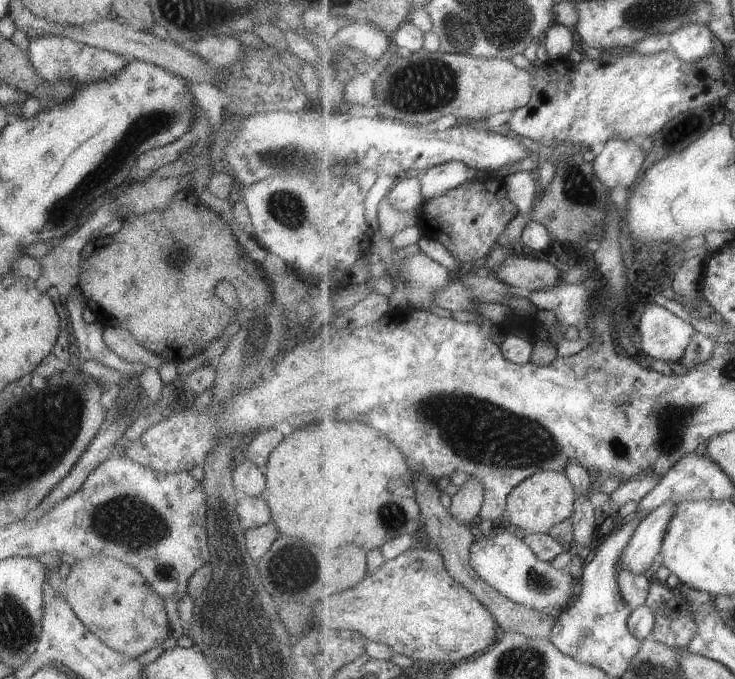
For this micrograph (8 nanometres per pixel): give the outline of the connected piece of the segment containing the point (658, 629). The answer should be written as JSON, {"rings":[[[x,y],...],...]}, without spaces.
{"rings":[[[653,580],[645,605],[650,606],[657,612],[655,628],[649,638],[684,651],[686,646],[697,636],[699,626],[697,626],[696,617],[692,614],[693,606],[689,604],[687,596],[682,591],[669,589],[665,582],[661,583],[659,580]]]}

